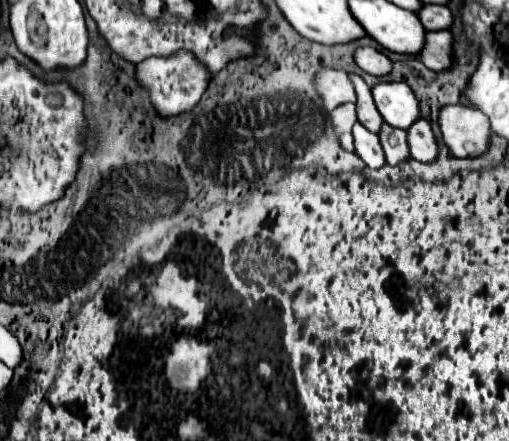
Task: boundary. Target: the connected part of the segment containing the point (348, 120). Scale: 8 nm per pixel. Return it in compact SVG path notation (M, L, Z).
M347 102L347 104L341 104L339 108L335 108L331 114L329 114L329 120L331 120L331 126L333 126L333 132L341 144L343 150L347 152L353 152L353 136L351 136L351 128L353 124L357 122L357 116L355 116L355 104Z

